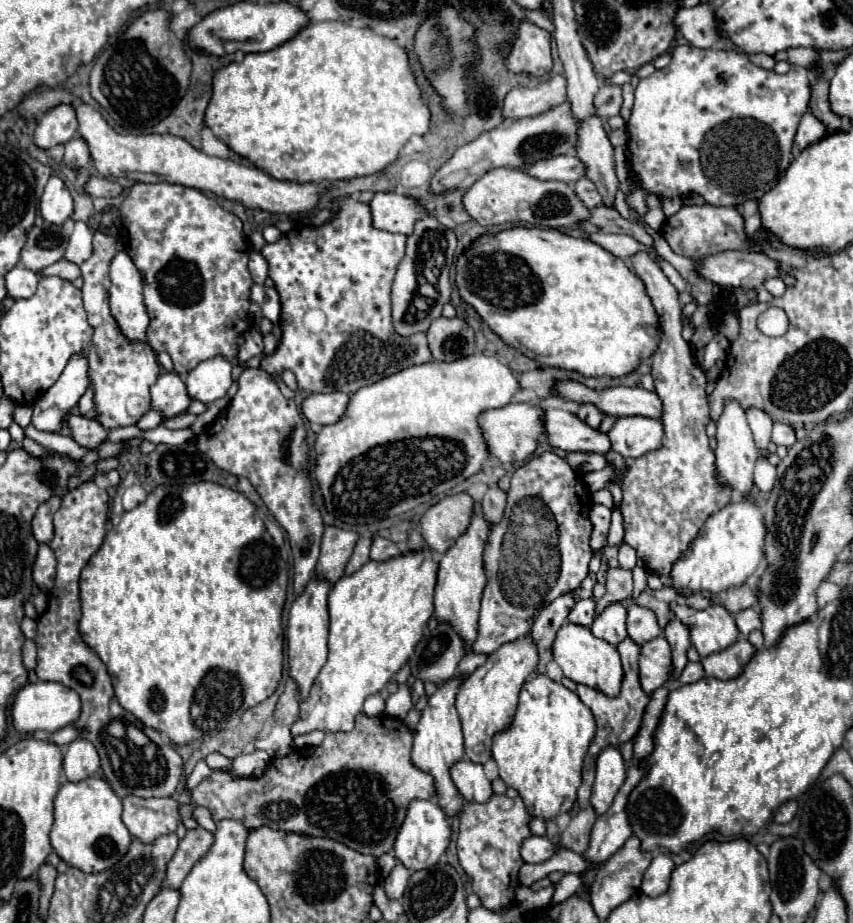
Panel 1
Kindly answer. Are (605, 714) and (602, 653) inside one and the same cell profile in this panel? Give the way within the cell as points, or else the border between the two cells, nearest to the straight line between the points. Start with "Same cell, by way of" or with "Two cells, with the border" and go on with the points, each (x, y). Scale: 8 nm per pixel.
Two cells, with the border (577, 685), (581, 684), (589, 686), (594, 690), (599, 690), (608, 698), (613, 698), (620, 694), (621, 685), (623, 684), (623, 666), (617, 647)

